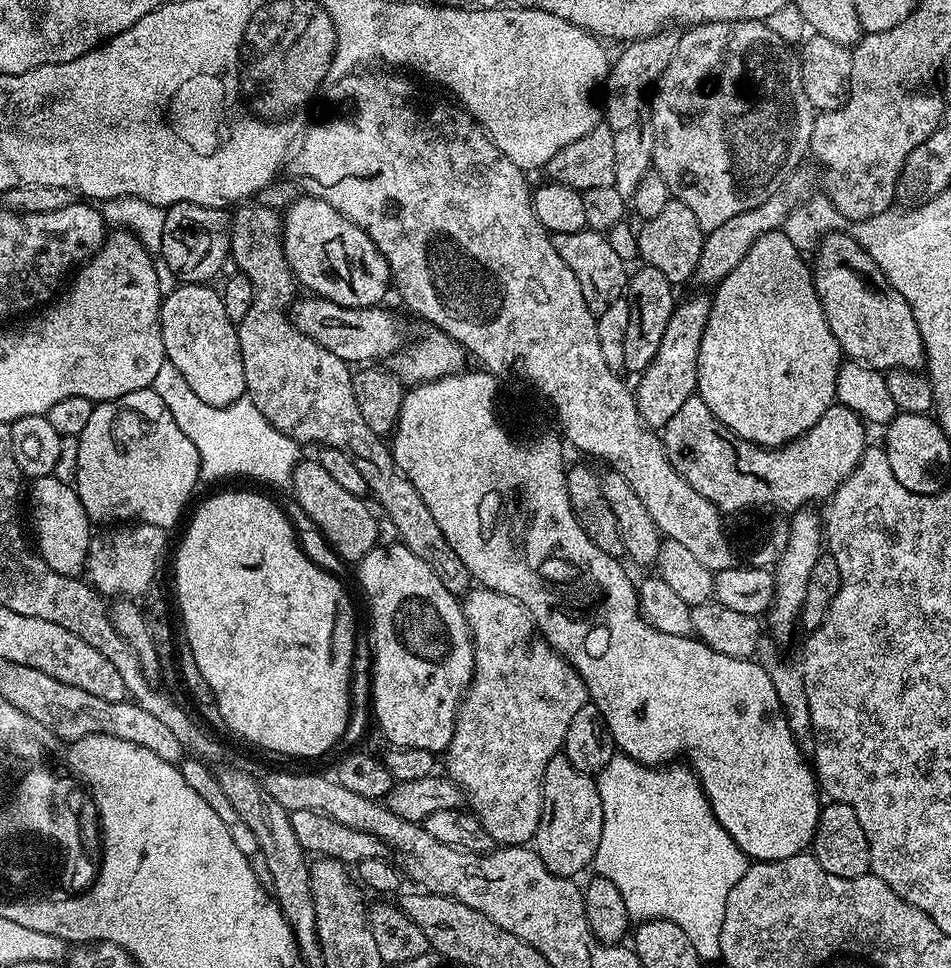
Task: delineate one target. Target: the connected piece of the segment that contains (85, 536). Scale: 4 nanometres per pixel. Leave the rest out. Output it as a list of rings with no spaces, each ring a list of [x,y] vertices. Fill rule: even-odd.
[[[54,475],[32,480],[30,486],[32,489],[29,492],[27,489],[26,492],[26,516],[27,519],[28,516],[32,519],[32,532],[36,535],[35,551],[40,553],[46,566],[50,566],[50,570],[54,570],[58,574],[79,577],[85,571],[88,562],[88,547],[94,535],[94,528],[78,498],[75,487],[66,481],[59,481]]]

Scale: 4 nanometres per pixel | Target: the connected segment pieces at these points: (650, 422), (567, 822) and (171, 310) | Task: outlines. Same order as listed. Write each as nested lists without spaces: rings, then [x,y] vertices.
[[[692,296],[689,300],[681,299],[670,314],[670,322],[666,322],[666,334],[662,334],[662,346],[658,346],[658,354],[654,354],[654,362],[646,371],[639,373],[637,384],[634,384],[636,409],[645,424],[653,430],[663,430],[666,422],[674,418],[674,413],[686,402],[686,398],[697,395],[696,379],[698,378],[698,346],[702,342],[702,334],[706,330],[706,318],[710,318],[711,299],[705,296]]]
[[[562,754],[550,758],[542,782],[542,814],[534,851],[542,858],[546,870],[576,878],[587,864],[589,867],[595,861],[598,842],[602,842],[602,798],[595,779],[582,774],[582,770],[574,770]]]
[[[181,283],[160,302],[160,325],[167,363],[173,364],[190,390],[210,402],[210,406],[226,406],[245,399],[246,374],[242,370],[242,350],[236,324],[226,314],[219,291],[207,283]]]

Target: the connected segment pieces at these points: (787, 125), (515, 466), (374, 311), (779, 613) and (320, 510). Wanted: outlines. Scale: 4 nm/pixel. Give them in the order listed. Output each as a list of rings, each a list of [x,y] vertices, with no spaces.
[[[735,20],[734,22],[706,22],[693,24],[687,30],[680,32],[678,50],[674,50],[674,58],[670,58],[670,66],[656,81],[654,91],[650,96],[652,109],[652,125],[654,126],[654,154],[652,168],[662,174],[666,186],[672,191],[673,197],[682,201],[698,218],[698,226],[705,232],[718,230],[722,222],[742,214],[742,210],[754,210],[754,206],[762,206],[766,198],[789,183],[792,171],[803,162],[804,156],[810,152],[810,134],[816,121],[810,98],[806,98],[806,90],[802,90],[800,77],[800,62],[795,51],[788,49],[788,44],[767,23],[759,20]]]
[[[465,370],[441,380],[431,380],[409,387],[405,391],[402,410],[396,418],[396,426],[390,437],[390,447],[394,462],[402,470],[402,474],[410,478],[414,490],[422,494],[422,502],[426,502],[430,514],[434,514],[434,522],[438,522],[438,530],[442,530],[446,542],[450,542],[454,554],[462,558],[469,577],[477,585],[514,598],[532,615],[537,633],[543,636],[544,641],[554,651],[564,657],[567,664],[574,666],[574,670],[582,678],[590,703],[598,706],[602,718],[606,718],[606,726],[616,742],[617,749],[623,755],[649,766],[668,766],[673,762],[683,761],[700,779],[714,818],[718,818],[722,830],[726,830],[726,834],[734,838],[734,842],[743,850],[749,861],[790,858],[811,845],[822,807],[822,789],[809,757],[799,748],[794,734],[790,732],[784,708],[779,704],[774,682],[771,681],[767,669],[755,659],[730,658],[726,654],[718,654],[718,650],[710,650],[710,646],[692,636],[662,634],[662,630],[648,624],[640,610],[640,594],[634,580],[632,584],[627,570],[620,565],[621,561],[617,557],[606,554],[606,550],[598,550],[598,546],[590,542],[586,530],[582,530],[570,506],[570,494],[566,494],[566,463],[564,464],[566,444],[551,419],[544,424],[544,444],[528,444],[528,448],[520,448],[520,444],[508,444],[508,436],[504,436],[504,432],[496,428],[496,420],[492,420],[492,380],[488,380],[488,371]]]
[[[315,294],[305,295],[297,299],[290,309],[293,324],[302,334],[314,338],[318,346],[326,346],[330,354],[338,354],[350,366],[364,366],[369,362],[378,362],[380,358],[387,359],[401,347],[400,320],[392,312],[387,312],[384,306],[374,308],[351,308],[338,306],[338,302],[324,300]]]
[[[805,506],[791,513],[786,550],[780,561],[774,565],[776,593],[766,613],[766,628],[780,640],[791,634],[792,627],[797,627],[800,607],[806,598],[806,582],[810,582],[810,570],[814,570],[814,562],[818,562],[822,554],[822,516],[821,513],[819,516],[816,510],[815,507]]]
[[[301,459],[292,472],[291,488],[296,495],[295,503],[300,504],[302,510],[316,523],[317,530],[325,536],[343,561],[359,562],[370,549],[377,547],[381,539],[377,513],[372,513],[361,497],[349,494],[344,487],[338,486],[338,482],[334,482],[330,473],[321,466],[319,459]]]

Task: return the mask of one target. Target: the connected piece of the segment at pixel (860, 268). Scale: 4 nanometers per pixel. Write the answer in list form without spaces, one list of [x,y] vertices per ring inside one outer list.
[[[847,231],[829,232],[821,239],[815,249],[816,264],[811,265],[812,281],[818,294],[818,302],[822,302],[822,310],[826,314],[826,322],[830,322],[830,330],[834,338],[838,338],[840,351],[849,361],[867,365],[880,373],[887,373],[893,368],[911,368],[920,370],[925,367],[924,343],[922,334],[918,330],[918,322],[914,318],[914,310],[910,310],[910,302],[894,290],[892,283],[886,278],[886,274],[866,254],[859,242]]]

